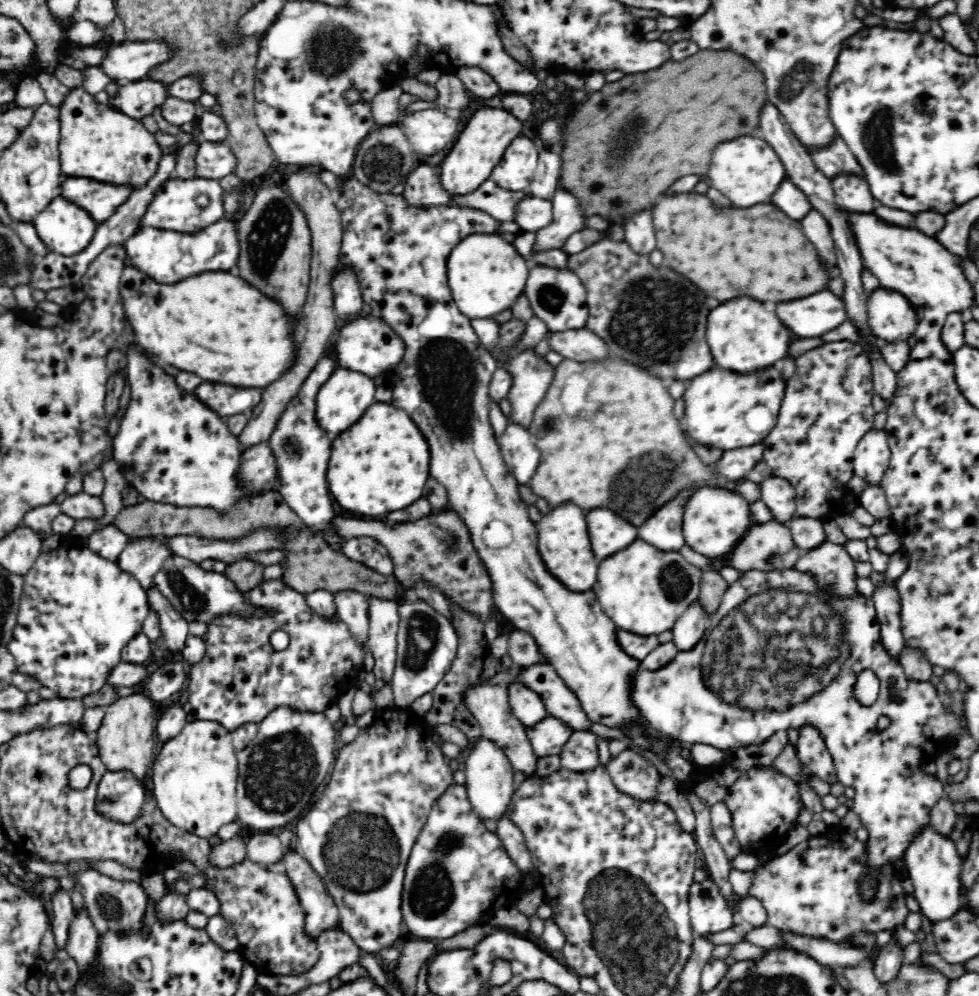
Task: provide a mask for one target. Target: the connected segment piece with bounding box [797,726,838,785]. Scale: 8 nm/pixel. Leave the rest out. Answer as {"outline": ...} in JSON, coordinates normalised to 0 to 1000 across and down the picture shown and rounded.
{"outline":[[[821,729],[816,736],[814,758],[821,771],[834,778],[836,783],[847,785],[849,788],[856,785],[854,772],[841,739],[829,729]]]}

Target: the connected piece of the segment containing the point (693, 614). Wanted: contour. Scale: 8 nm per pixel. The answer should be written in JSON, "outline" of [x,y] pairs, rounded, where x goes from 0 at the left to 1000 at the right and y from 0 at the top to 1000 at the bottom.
{"outline":[[[715,604],[703,608],[703,612],[688,627],[688,647],[693,653],[705,653],[727,631],[730,621],[723,617]]]}

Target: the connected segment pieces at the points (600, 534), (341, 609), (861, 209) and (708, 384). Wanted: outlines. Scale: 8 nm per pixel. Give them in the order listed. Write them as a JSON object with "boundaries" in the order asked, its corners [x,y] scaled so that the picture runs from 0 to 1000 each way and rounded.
{"boundaries":[[[[621,510],[603,512],[599,516],[599,522],[609,560],[625,558],[627,554],[637,552],[652,540],[650,530]]],[[[347,592],[339,596],[345,620],[358,630],[358,635],[364,640],[364,643],[375,648],[377,631],[376,598],[360,592]]],[[[856,177],[850,180],[853,202],[866,214],[891,214],[894,199],[885,180],[878,177]]],[[[789,367],[770,376],[723,371],[721,376],[707,380],[699,396],[702,440],[731,448],[735,452],[748,452],[780,444],[794,425],[803,387],[805,383],[801,384],[797,371]]]]}

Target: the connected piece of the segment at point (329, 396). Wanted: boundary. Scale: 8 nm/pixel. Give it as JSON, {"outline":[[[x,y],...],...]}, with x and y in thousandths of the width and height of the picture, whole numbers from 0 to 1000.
{"outline":[[[345,367],[337,377],[335,384],[325,393],[323,399],[323,422],[332,434],[343,438],[343,436],[351,434],[353,430],[358,430],[374,414],[374,410],[382,404],[383,394],[384,388],[379,379],[374,378],[371,373]]]}

